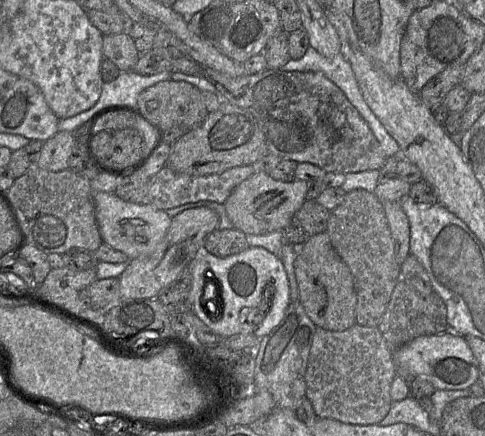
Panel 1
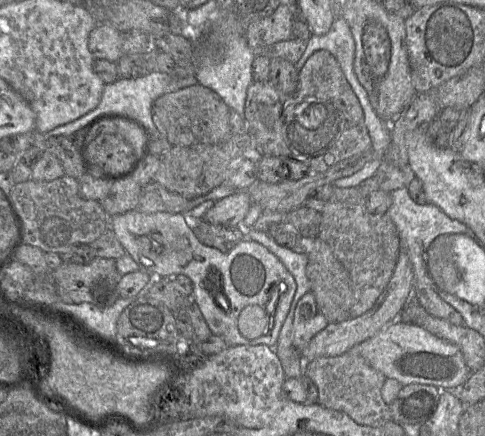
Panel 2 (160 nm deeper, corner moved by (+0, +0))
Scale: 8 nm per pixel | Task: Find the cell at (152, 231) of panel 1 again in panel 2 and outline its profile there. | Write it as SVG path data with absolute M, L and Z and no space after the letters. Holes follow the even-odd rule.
M134 209L110 217L110 228L115 233L126 253L133 258L141 270L150 273L154 277L188 276L193 282L192 300L198 305L211 333L221 337L229 347L263 344L275 348L296 292L296 282L279 258L265 246L251 239L243 239L228 253L222 253L218 249L206 246L199 241L192 230L192 222L186 219L183 213L143 213ZM212 271L215 271L216 275L220 275L220 292L228 300L229 310L223 310L216 299L215 307L207 307L205 303L205 296L207 296L207 291L209 291L208 277ZM273 289L278 289L280 295L275 311L272 314L268 314L267 333L255 339L245 338L238 330L238 317L240 312L249 305L259 305L266 309Z

